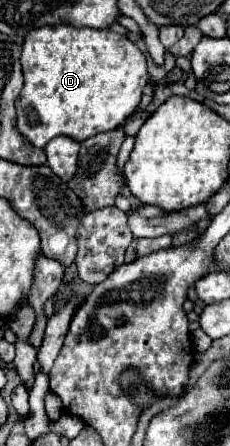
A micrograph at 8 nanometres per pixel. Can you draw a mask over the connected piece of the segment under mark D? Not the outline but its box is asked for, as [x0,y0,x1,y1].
[17,24,149,182]

